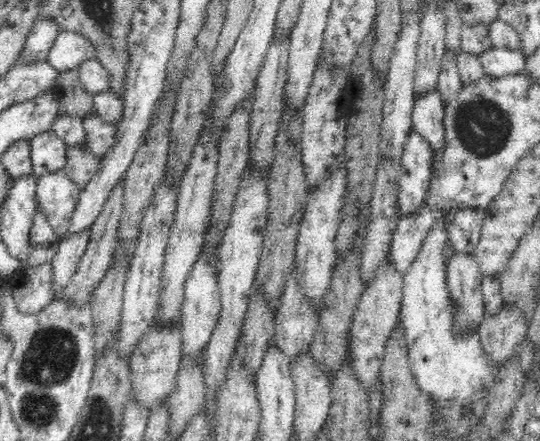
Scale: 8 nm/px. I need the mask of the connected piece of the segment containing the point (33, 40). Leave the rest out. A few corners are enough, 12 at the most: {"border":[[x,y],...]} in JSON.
{"border":[[36,21],[17,64],[46,60],[60,26]]}

